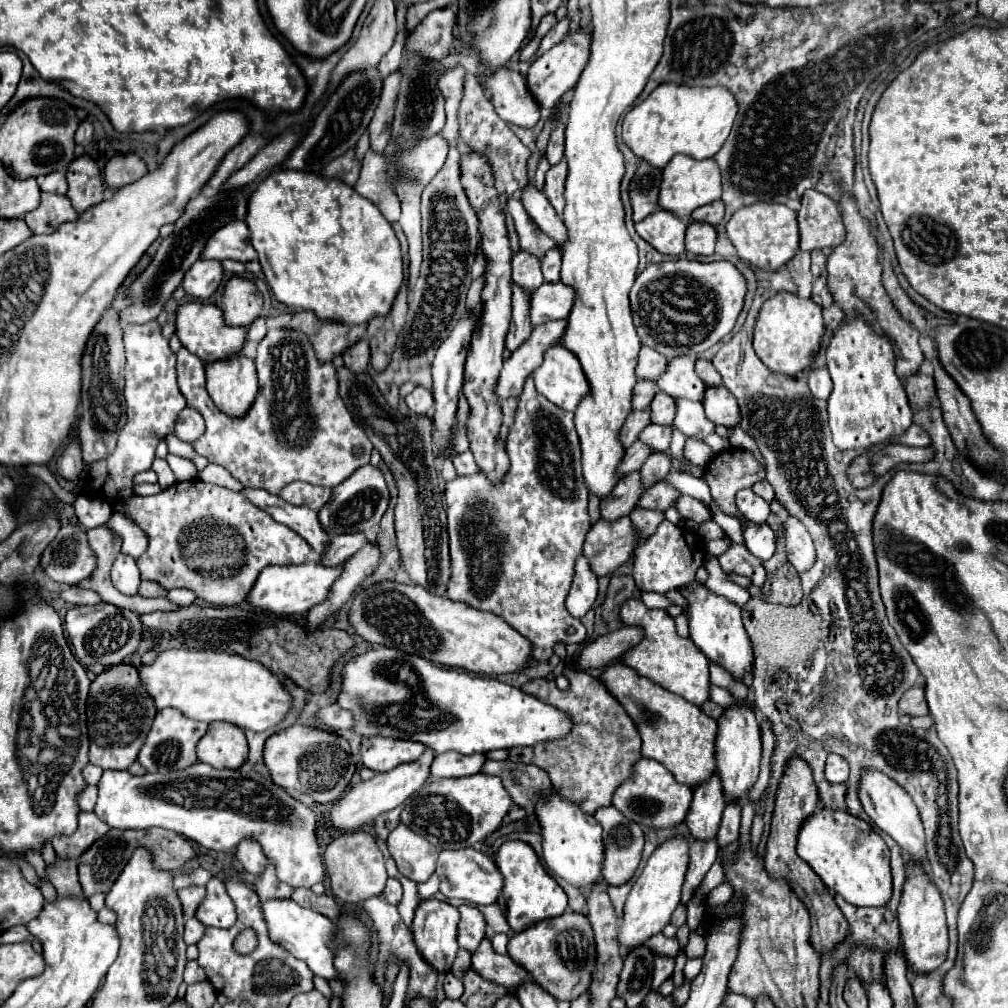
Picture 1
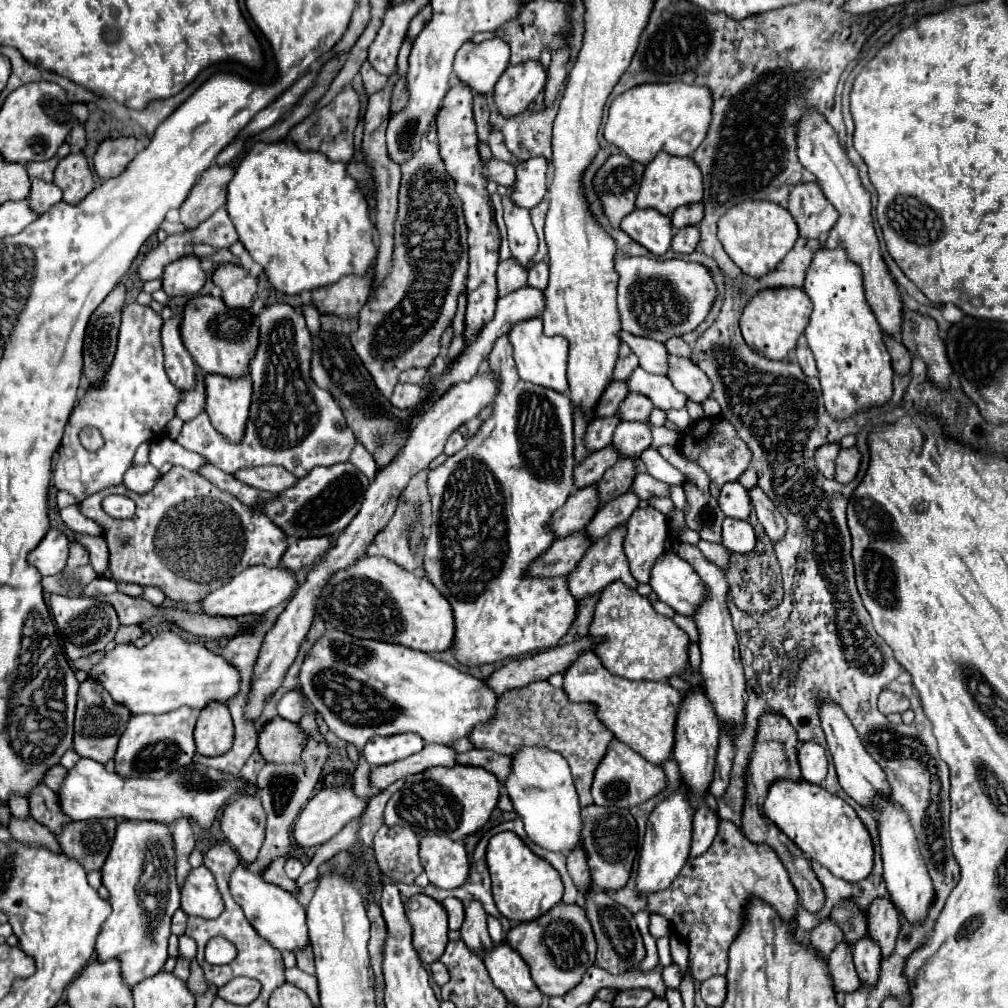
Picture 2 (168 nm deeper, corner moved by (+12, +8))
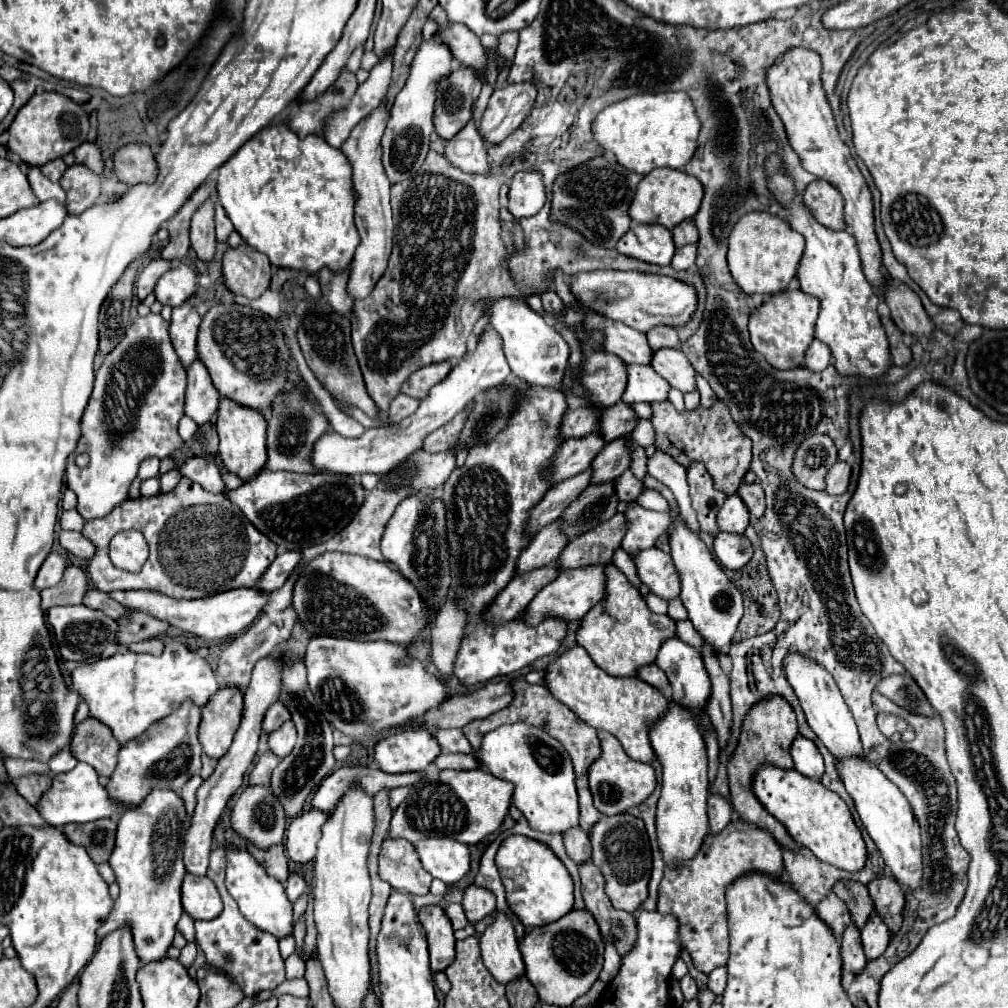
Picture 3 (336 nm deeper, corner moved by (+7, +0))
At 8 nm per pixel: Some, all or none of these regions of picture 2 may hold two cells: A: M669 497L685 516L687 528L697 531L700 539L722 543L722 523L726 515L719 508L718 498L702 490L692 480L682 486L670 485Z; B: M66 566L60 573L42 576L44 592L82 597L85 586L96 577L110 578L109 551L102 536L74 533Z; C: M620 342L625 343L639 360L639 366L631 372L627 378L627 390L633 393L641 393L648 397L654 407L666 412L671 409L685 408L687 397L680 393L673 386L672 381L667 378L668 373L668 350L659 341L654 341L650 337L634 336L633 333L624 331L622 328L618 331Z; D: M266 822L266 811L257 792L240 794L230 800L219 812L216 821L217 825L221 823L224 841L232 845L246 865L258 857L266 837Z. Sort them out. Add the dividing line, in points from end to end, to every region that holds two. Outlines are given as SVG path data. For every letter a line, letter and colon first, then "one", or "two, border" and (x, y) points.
A: two, border (682, 486), (687, 507), (684, 512)
B: two, border (74, 541), (78, 542), (86, 550), (89, 563), (97, 576)
C: two, border (639, 366), (649, 372), (666, 376)
D: one

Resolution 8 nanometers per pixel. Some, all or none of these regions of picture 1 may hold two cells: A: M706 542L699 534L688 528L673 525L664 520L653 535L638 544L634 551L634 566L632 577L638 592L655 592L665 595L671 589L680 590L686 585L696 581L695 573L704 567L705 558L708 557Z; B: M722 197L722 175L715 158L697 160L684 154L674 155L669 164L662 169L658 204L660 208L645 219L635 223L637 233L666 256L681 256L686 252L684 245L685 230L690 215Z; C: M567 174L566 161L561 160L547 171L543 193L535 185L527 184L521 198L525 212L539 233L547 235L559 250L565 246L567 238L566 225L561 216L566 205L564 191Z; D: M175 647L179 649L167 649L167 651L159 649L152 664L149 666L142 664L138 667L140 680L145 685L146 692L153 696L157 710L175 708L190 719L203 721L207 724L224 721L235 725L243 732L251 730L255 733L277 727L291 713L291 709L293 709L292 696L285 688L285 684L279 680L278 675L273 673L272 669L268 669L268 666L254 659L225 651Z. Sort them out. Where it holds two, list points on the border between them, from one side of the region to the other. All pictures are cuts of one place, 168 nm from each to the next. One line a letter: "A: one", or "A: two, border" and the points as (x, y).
A: one
B: two, border (660, 208), (672, 211), (686, 223)
C: two, border (544, 192), (553, 209), (560, 215)
D: one

